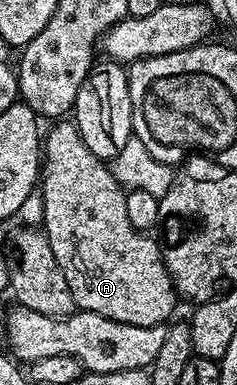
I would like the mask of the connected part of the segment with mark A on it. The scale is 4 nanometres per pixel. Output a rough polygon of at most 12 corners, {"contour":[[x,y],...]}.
{"contour":[[73,120],[44,137],[40,225],[81,312],[136,327],[180,298]]}

